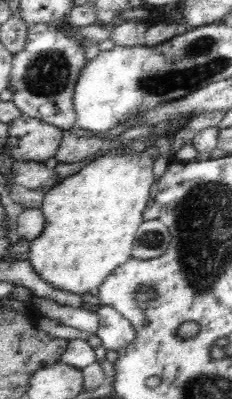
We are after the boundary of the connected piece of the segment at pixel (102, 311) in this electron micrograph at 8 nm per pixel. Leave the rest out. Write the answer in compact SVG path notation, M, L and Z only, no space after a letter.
M103 305L96 312L99 316L96 334L101 338L101 345L107 350L122 350L130 346L136 338L132 323L126 320L114 307Z

